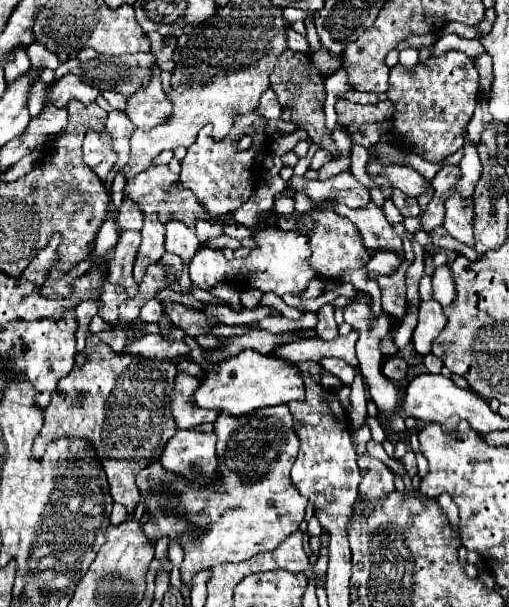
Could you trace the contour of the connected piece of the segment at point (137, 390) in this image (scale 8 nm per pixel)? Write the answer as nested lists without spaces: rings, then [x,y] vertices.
[[[104,343],[96,345],[88,353],[88,361],[84,367],[72,369],[70,375],[66,375],[62,381],[58,381],[58,389],[52,393],[52,401],[44,411],[44,427],[42,427],[40,435],[34,439],[34,449],[32,449],[34,457],[42,459],[42,455],[46,453],[46,447],[52,441],[58,441],[64,437],[66,439],[76,437],[76,439],[90,441],[90,445],[94,447],[94,451],[104,467],[104,473],[108,477],[112,499],[116,503],[122,503],[128,513],[134,513],[134,509],[140,501],[140,493],[134,483],[134,477],[146,465],[160,459],[166,441],[176,431],[174,419],[170,417],[170,389],[174,389],[174,373],[176,373],[176,365],[168,359],[166,361],[146,361],[144,357],[122,357],[122,355],[116,355],[110,349],[106,349]]]

